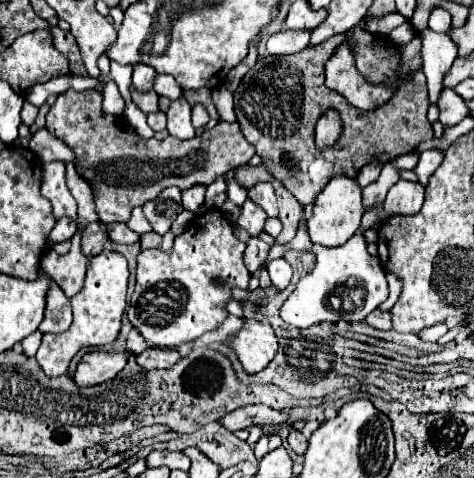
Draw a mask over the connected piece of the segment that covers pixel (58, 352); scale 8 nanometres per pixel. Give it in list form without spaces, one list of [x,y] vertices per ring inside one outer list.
[[[103,251],[89,259],[87,263],[87,275],[83,289],[71,297],[73,307],[73,323],[65,333],[47,333],[43,335],[43,343],[35,355],[39,367],[45,371],[47,377],[59,377],[67,373],[67,367],[71,359],[79,353],[83,347],[93,345],[107,345],[113,343],[121,329],[121,317],[127,309],[127,259],[113,251]]]

